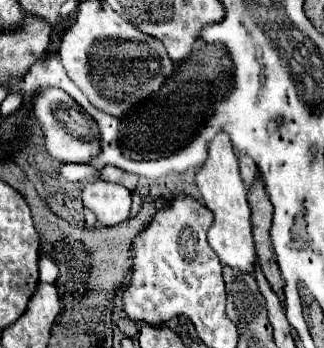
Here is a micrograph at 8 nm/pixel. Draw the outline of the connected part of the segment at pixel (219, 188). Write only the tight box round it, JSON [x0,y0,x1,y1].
[197,131,257,273]

